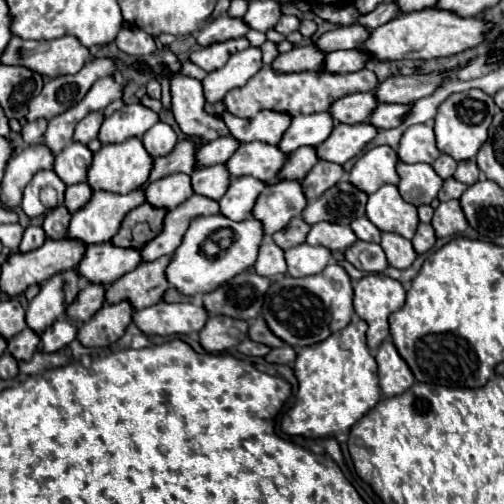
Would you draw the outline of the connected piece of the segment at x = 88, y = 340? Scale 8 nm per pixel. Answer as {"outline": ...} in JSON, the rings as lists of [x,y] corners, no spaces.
{"outline":[[[119,302],[113,306],[105,304],[89,322],[77,328],[77,340],[87,348],[101,348],[109,346],[111,342],[117,342],[131,320],[131,312],[133,310],[129,302]]]}

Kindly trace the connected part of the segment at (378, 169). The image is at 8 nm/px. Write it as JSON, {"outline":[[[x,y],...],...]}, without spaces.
{"outline":[[[375,146],[365,152],[349,172],[349,180],[363,192],[373,194],[385,184],[397,184],[397,152],[391,146]]]}

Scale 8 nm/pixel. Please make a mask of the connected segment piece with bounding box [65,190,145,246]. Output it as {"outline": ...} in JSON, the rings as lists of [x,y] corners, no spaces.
{"outline":[[[133,190],[125,196],[113,192],[93,192],[91,200],[71,216],[69,230],[65,238],[81,240],[85,246],[101,244],[111,240],[123,216],[145,202],[143,190]]]}

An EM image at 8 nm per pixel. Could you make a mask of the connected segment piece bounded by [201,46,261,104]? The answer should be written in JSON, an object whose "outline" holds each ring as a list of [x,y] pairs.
{"outline":[[[247,48],[237,54],[233,54],[223,68],[217,68],[209,72],[201,84],[205,98],[215,104],[217,100],[223,100],[229,90],[245,86],[245,82],[257,74],[261,68],[261,50],[259,48]]]}

